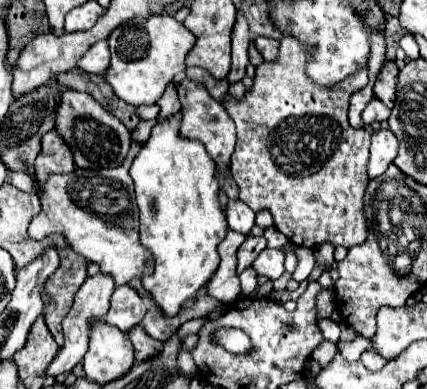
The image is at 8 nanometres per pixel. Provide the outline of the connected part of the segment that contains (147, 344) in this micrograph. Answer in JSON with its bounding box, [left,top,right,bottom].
[128,326,162,362]

